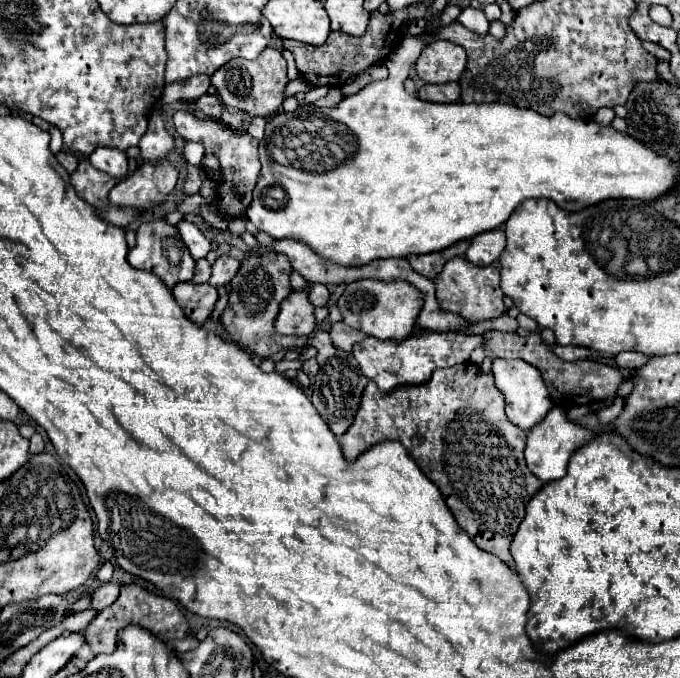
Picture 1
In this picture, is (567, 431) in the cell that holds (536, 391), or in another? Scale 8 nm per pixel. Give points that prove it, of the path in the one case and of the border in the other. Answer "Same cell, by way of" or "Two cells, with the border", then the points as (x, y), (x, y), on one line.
Two cells, with the border (527, 431), (530, 430), (530, 428), (533, 428), (536, 424), (539, 424), (545, 418), (545, 415), (553, 408), (553, 405)

